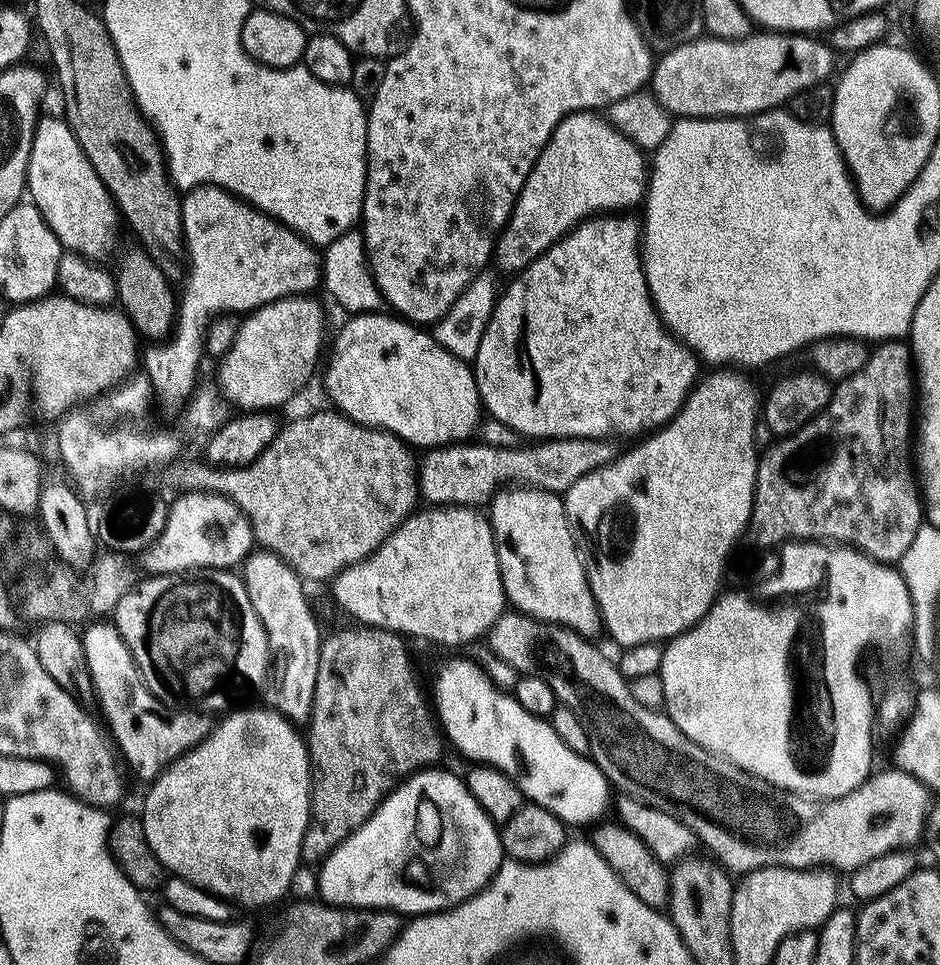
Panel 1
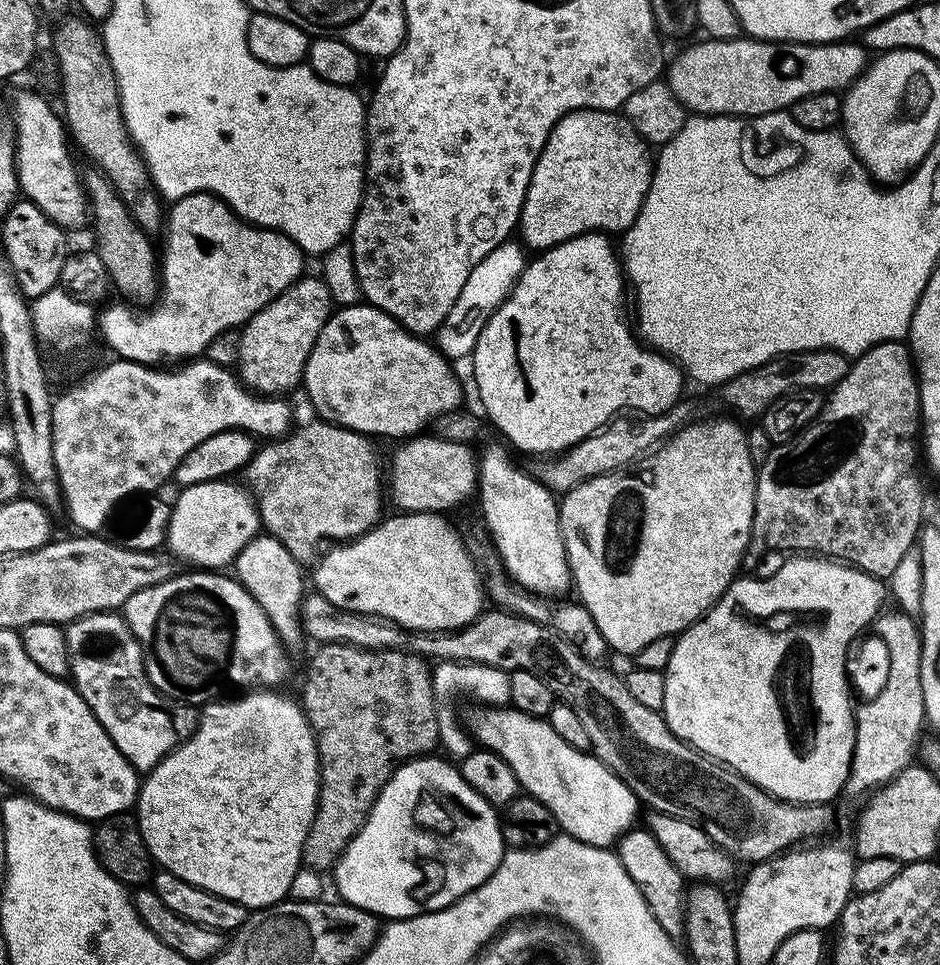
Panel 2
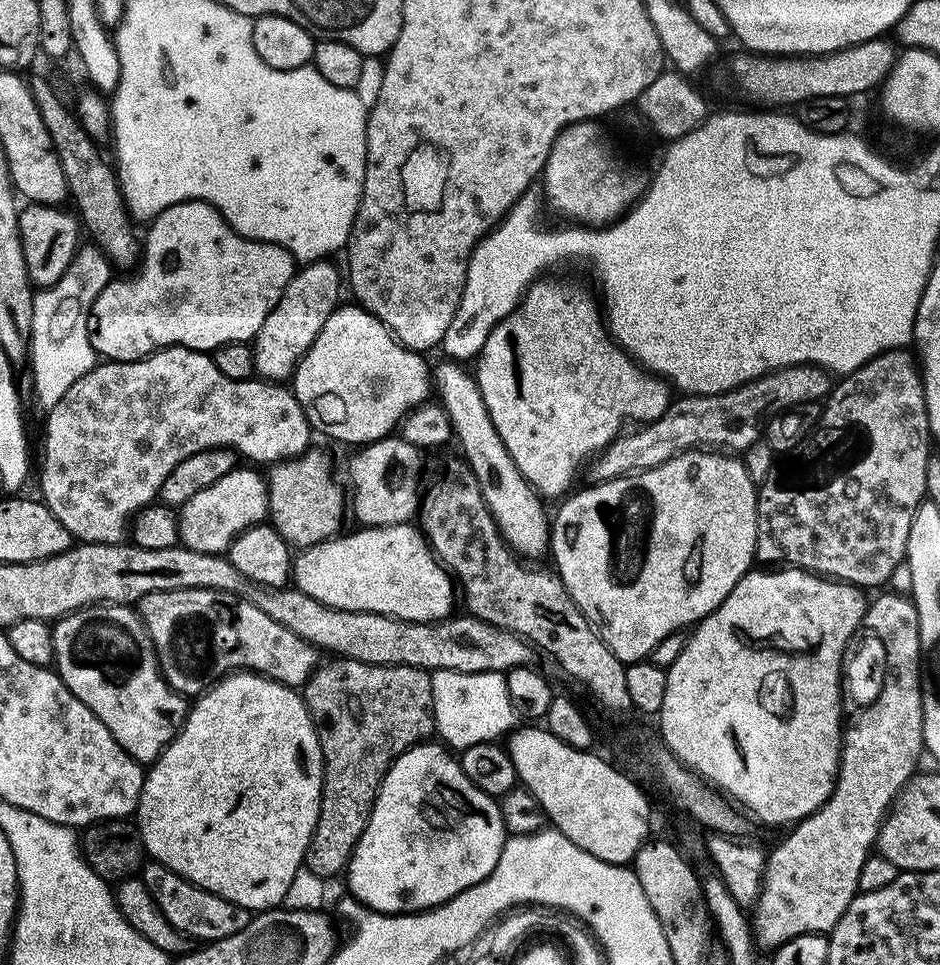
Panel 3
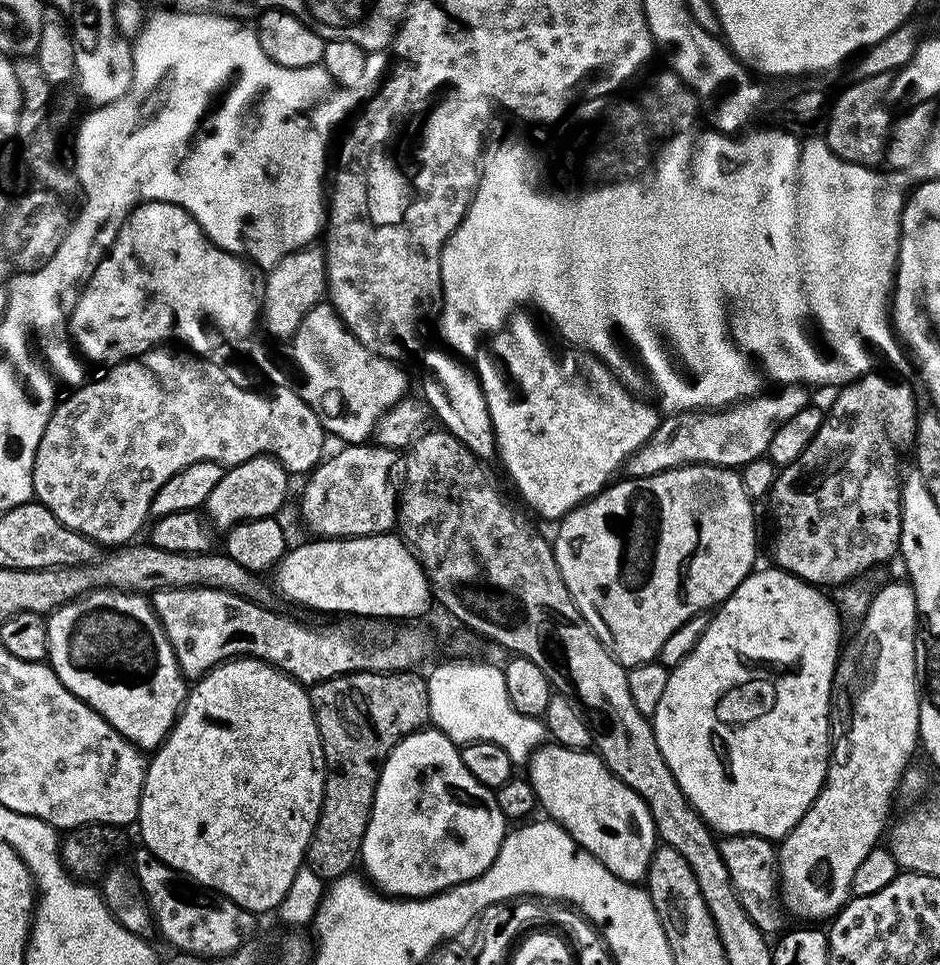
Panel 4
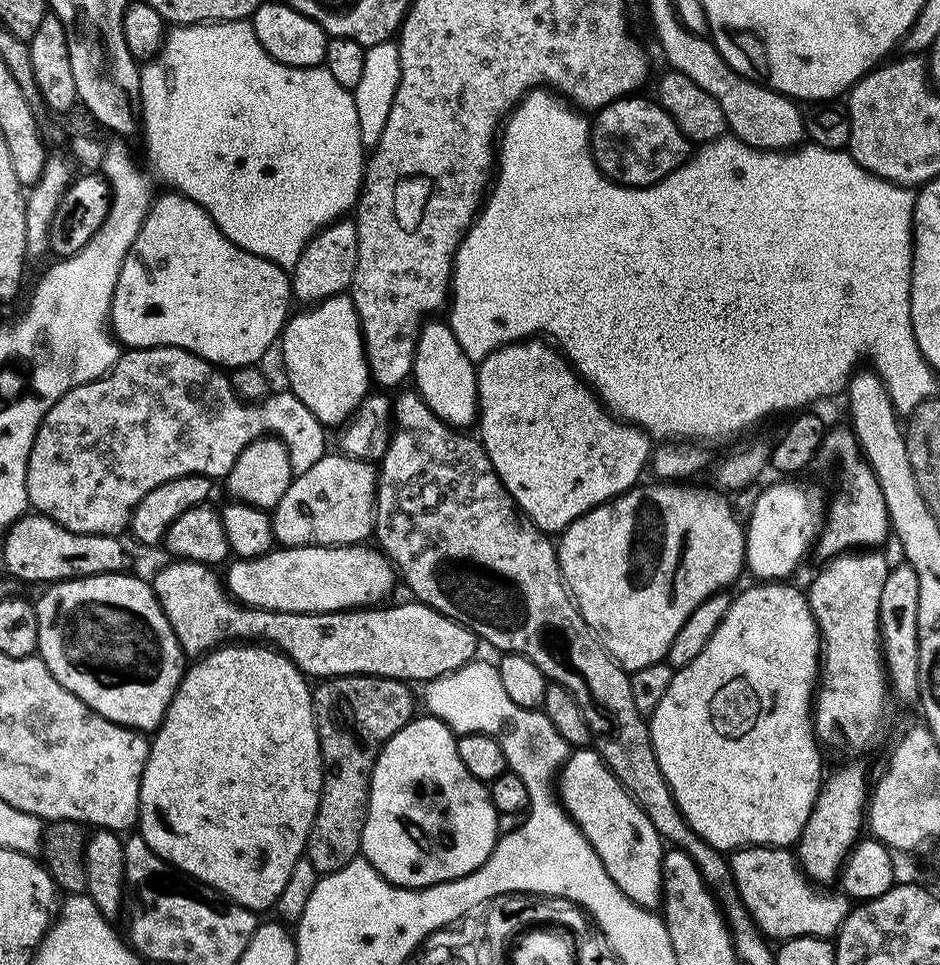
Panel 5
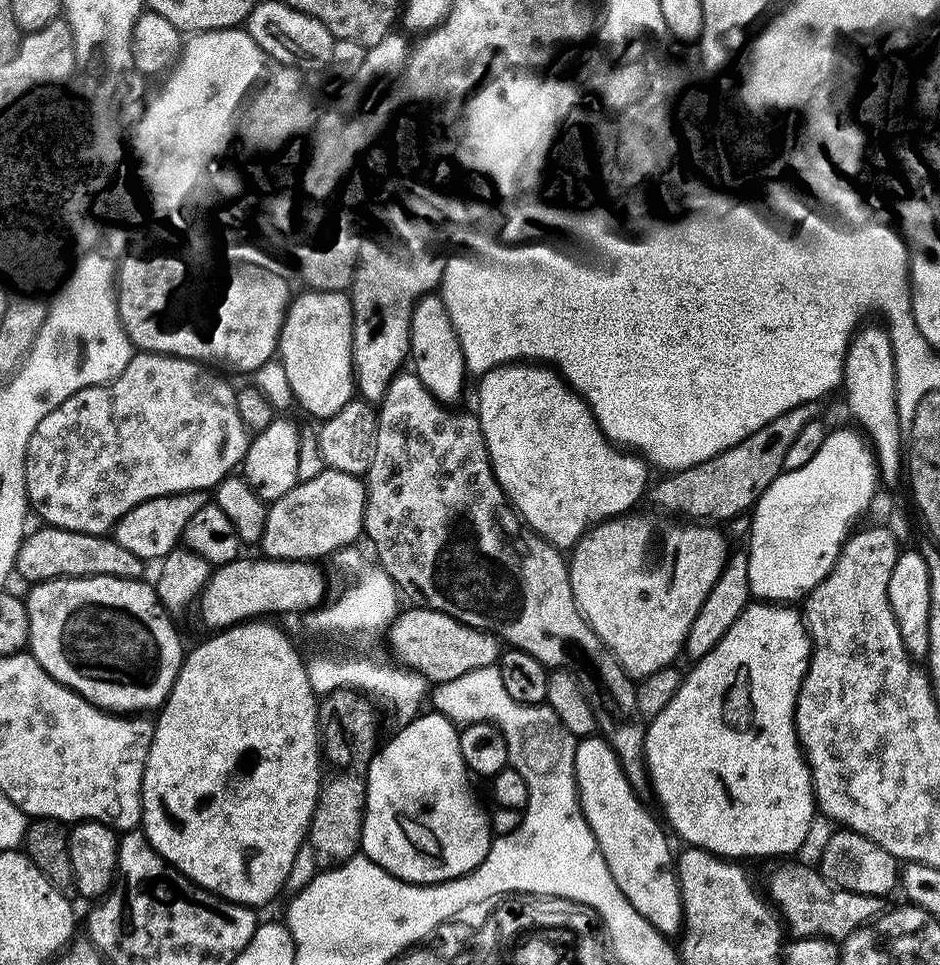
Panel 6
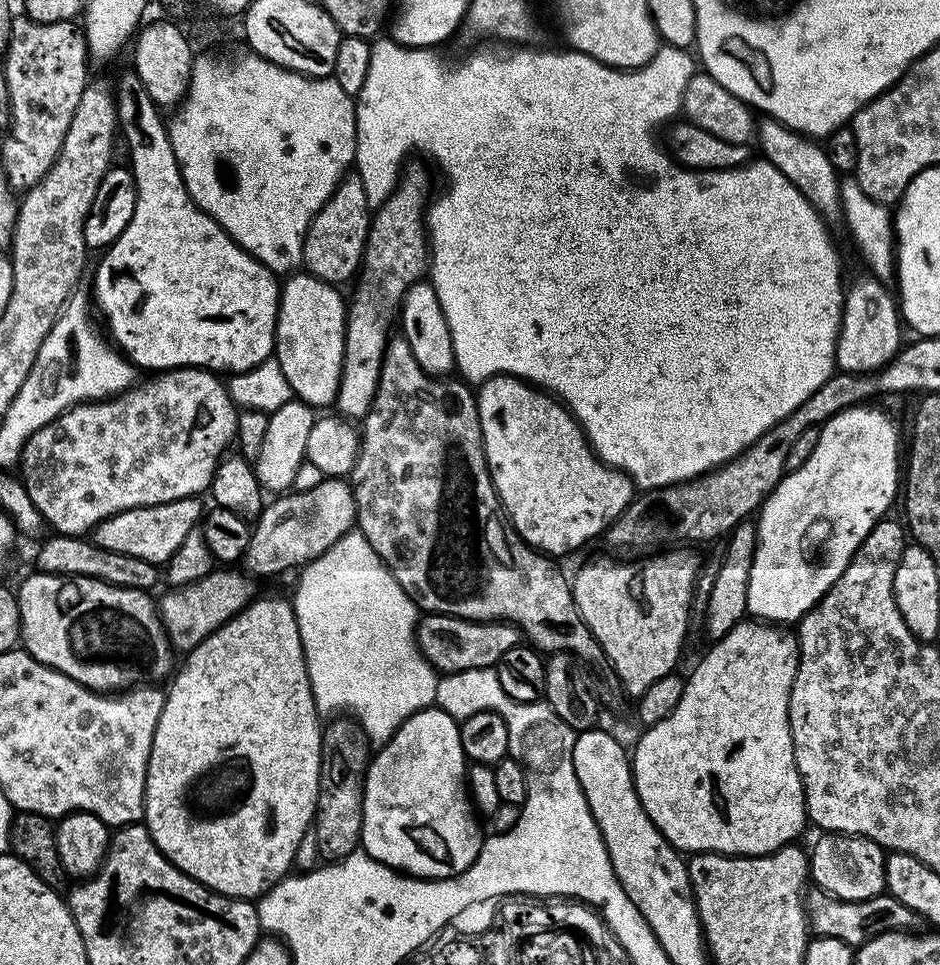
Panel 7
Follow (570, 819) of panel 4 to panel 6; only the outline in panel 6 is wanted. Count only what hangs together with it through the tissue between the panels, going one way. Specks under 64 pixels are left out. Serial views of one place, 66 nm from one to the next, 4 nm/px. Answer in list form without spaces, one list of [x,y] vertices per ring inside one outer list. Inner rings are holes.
[[[599,734],[583,737],[576,745],[576,795],[580,797],[580,809],[594,834],[596,844],[601,848],[602,854],[608,863],[610,874],[613,875],[614,882],[618,884],[618,890],[654,926],[663,936],[675,937],[676,932],[681,931],[684,923],[684,907],[680,897],[680,883],[676,877],[676,865],[674,863],[674,848],[668,845],[668,840],[664,837],[665,829],[661,821],[651,816],[646,809],[640,805],[641,797],[630,786],[626,774],[622,770],[619,758],[614,754],[614,750],[608,741]]]

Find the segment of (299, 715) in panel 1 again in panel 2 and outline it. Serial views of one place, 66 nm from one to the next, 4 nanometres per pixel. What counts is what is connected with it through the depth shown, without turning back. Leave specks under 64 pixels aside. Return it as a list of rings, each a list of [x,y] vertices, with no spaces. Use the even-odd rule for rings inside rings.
[[[258,534],[236,556],[235,568],[234,576],[239,587],[245,588],[258,602],[258,606],[262,606],[266,618],[280,635],[281,644],[291,646],[302,640],[300,605],[306,595],[306,589],[304,589],[306,576],[300,573],[301,561],[295,560],[290,550],[286,550],[286,546],[278,542],[278,538]]]

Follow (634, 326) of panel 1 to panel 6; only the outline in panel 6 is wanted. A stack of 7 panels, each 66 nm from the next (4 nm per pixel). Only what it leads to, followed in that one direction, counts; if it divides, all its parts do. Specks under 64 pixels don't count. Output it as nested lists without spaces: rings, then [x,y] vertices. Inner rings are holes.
[[[517,362],[515,364],[503,364],[497,368],[491,368],[488,372],[479,377],[480,380],[480,425],[484,441],[488,447],[488,457],[492,463],[492,469],[496,475],[496,480],[502,486],[502,490],[511,500],[513,508],[522,517],[523,523],[531,531],[537,532],[543,540],[549,540],[552,545],[561,550],[571,549],[581,536],[594,524],[600,524],[614,516],[623,516],[635,509],[640,499],[645,499],[650,488],[648,482],[648,472],[650,468],[647,463],[637,453],[631,450],[621,450],[611,440],[607,440],[594,418],[594,414],[588,409],[588,404],[575,392],[574,389],[564,381],[563,377],[555,368],[545,366],[539,362]]]

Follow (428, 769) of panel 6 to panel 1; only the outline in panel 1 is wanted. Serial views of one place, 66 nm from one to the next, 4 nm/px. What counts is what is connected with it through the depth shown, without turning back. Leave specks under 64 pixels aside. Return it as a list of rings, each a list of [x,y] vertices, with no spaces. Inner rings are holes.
[[[425,770],[415,772],[407,780],[401,780],[396,788],[376,808],[376,813],[358,829],[338,845],[319,865],[318,875],[320,877],[319,899],[325,904],[347,906],[349,908],[383,908],[399,912],[401,914],[427,914],[439,912],[446,908],[455,908],[464,900],[470,900],[481,888],[489,884],[489,880],[498,871],[499,866],[506,860],[504,847],[500,841],[500,830],[495,822],[486,814],[486,810],[476,801],[474,794],[470,794],[468,785],[464,783],[459,775],[452,772],[436,772],[440,770]]]

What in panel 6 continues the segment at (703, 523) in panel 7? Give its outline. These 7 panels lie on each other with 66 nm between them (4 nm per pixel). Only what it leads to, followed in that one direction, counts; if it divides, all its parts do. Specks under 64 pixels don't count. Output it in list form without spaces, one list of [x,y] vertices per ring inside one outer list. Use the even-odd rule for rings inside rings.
[[[820,400],[800,403],[762,426],[761,430],[748,435],[742,442],[724,450],[722,454],[680,472],[665,475],[662,477],[664,479],[649,489],[649,501],[652,500],[672,514],[682,515],[679,517],[712,524],[730,520],[744,511],[747,513],[769,488],[770,482],[776,480],[783,471],[786,452],[795,438],[798,438],[799,431],[808,422],[823,415],[822,405]]]

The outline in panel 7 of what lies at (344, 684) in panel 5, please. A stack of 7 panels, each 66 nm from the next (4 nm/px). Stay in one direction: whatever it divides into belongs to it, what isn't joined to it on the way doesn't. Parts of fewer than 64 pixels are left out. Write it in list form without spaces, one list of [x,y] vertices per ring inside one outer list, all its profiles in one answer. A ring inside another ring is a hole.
[[[336,718],[332,725],[325,727],[320,742],[320,789],[316,803],[314,831],[318,850],[325,861],[345,860],[351,852],[361,847],[360,831],[364,825],[364,779],[368,777],[370,745],[363,728],[351,718]]]

